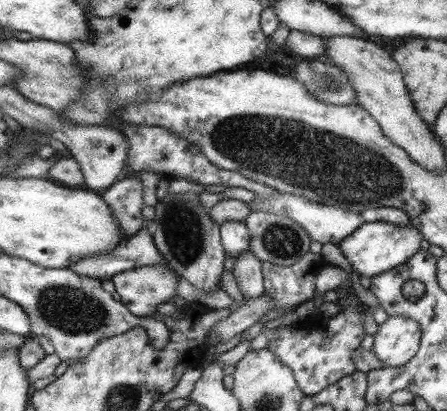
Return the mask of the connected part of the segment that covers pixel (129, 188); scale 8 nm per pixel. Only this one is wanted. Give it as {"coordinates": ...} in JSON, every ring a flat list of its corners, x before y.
{"coordinates":[[125,178,109,186,103,194,103,200,109,204,113,216,121,224,123,238,135,236,143,228,143,192,139,178]]}

